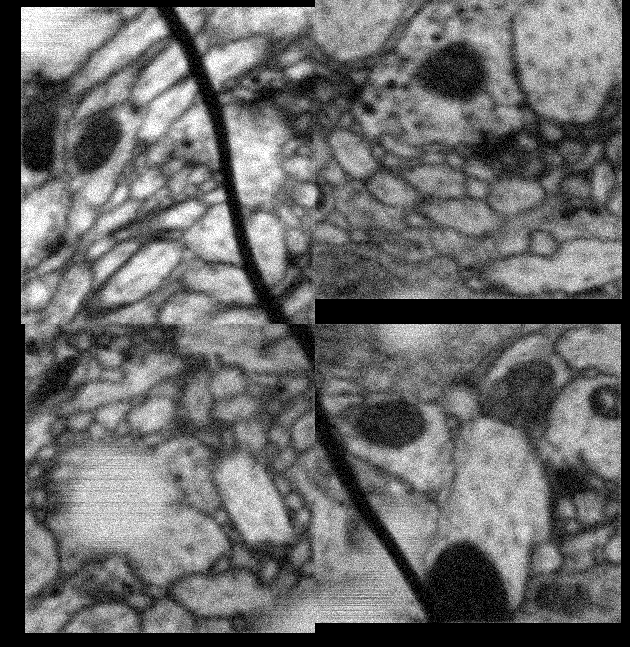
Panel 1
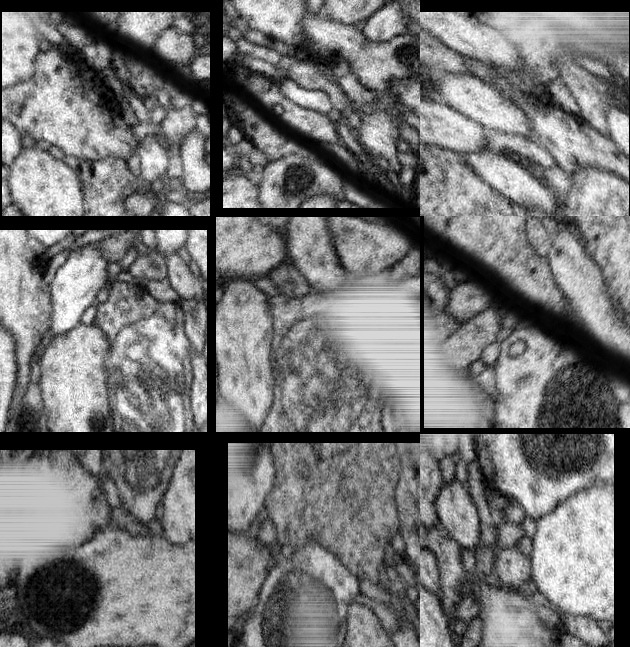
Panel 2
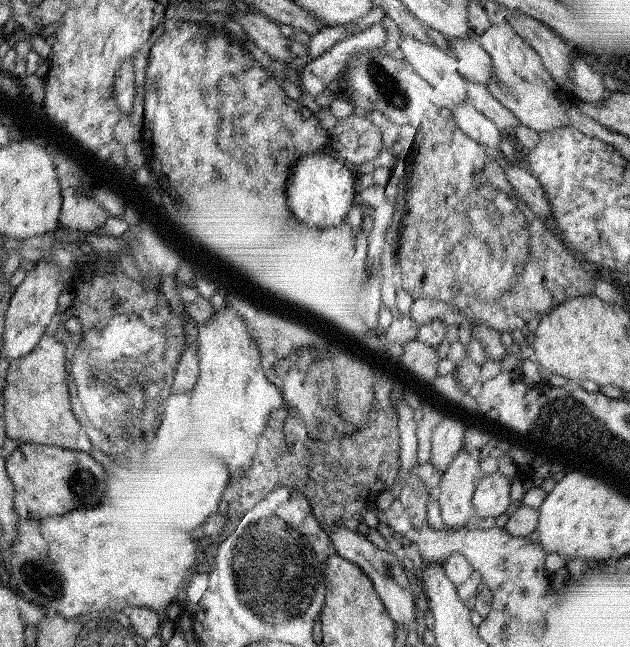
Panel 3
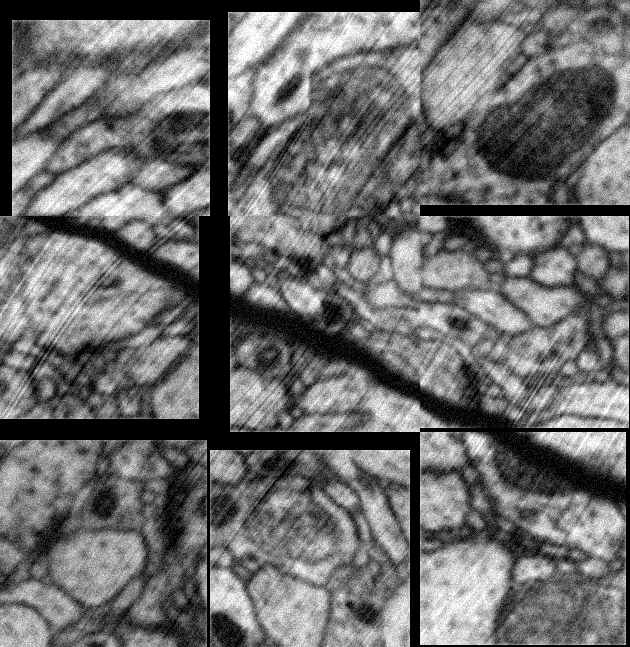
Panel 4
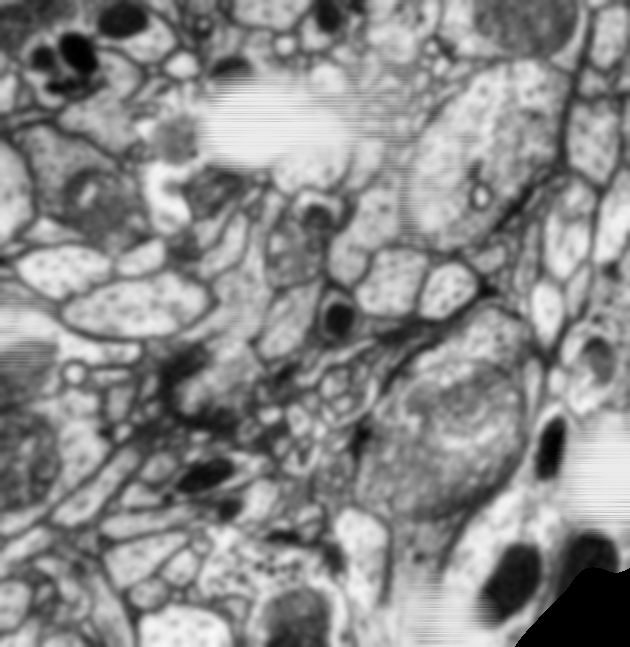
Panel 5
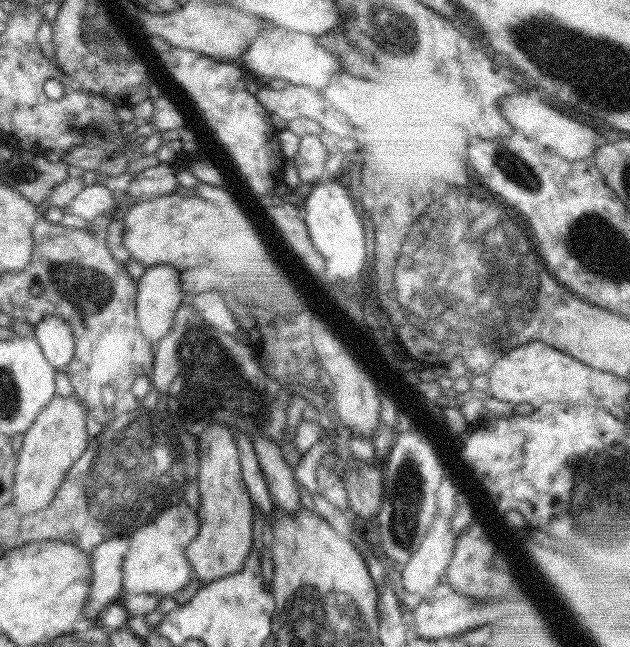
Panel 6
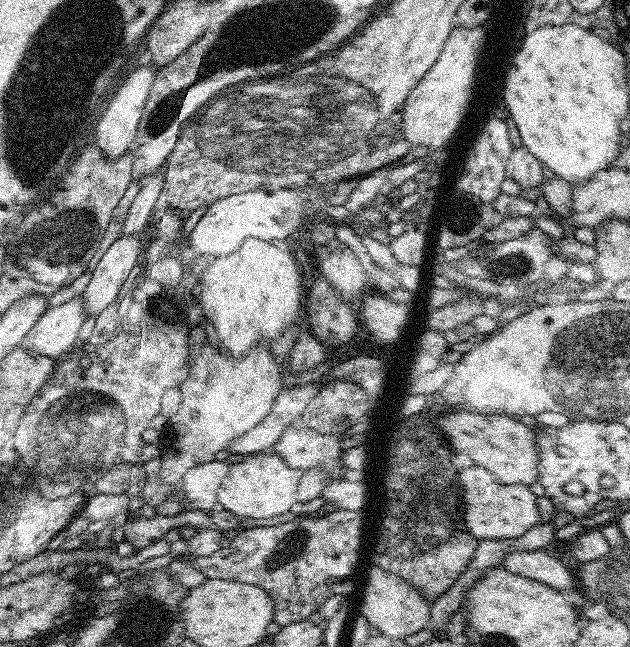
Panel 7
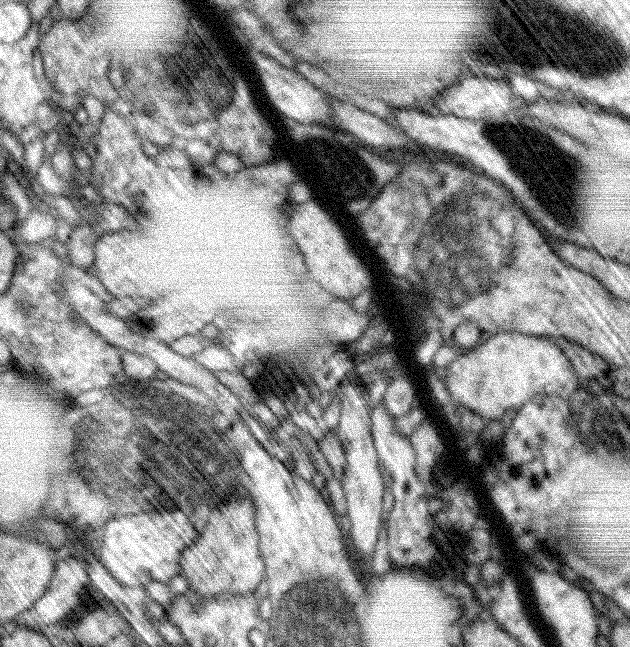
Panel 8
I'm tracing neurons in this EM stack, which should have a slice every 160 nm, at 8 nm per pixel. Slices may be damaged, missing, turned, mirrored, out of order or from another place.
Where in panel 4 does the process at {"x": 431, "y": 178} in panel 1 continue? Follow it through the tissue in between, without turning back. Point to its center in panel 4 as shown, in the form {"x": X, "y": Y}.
{"x": 457, "y": 270}

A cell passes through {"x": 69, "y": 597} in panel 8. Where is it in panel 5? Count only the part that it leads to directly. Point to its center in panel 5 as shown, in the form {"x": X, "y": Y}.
{"x": 43, "y": 232}

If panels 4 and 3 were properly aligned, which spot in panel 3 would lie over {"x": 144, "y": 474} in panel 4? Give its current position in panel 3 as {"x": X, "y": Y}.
{"x": 108, "y": 204}

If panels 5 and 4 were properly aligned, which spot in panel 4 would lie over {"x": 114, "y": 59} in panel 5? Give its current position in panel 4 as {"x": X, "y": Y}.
{"x": 267, "y": 624}

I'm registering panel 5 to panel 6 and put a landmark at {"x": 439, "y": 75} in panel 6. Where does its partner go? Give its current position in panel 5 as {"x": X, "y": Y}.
{"x": 591, "y": 331}

